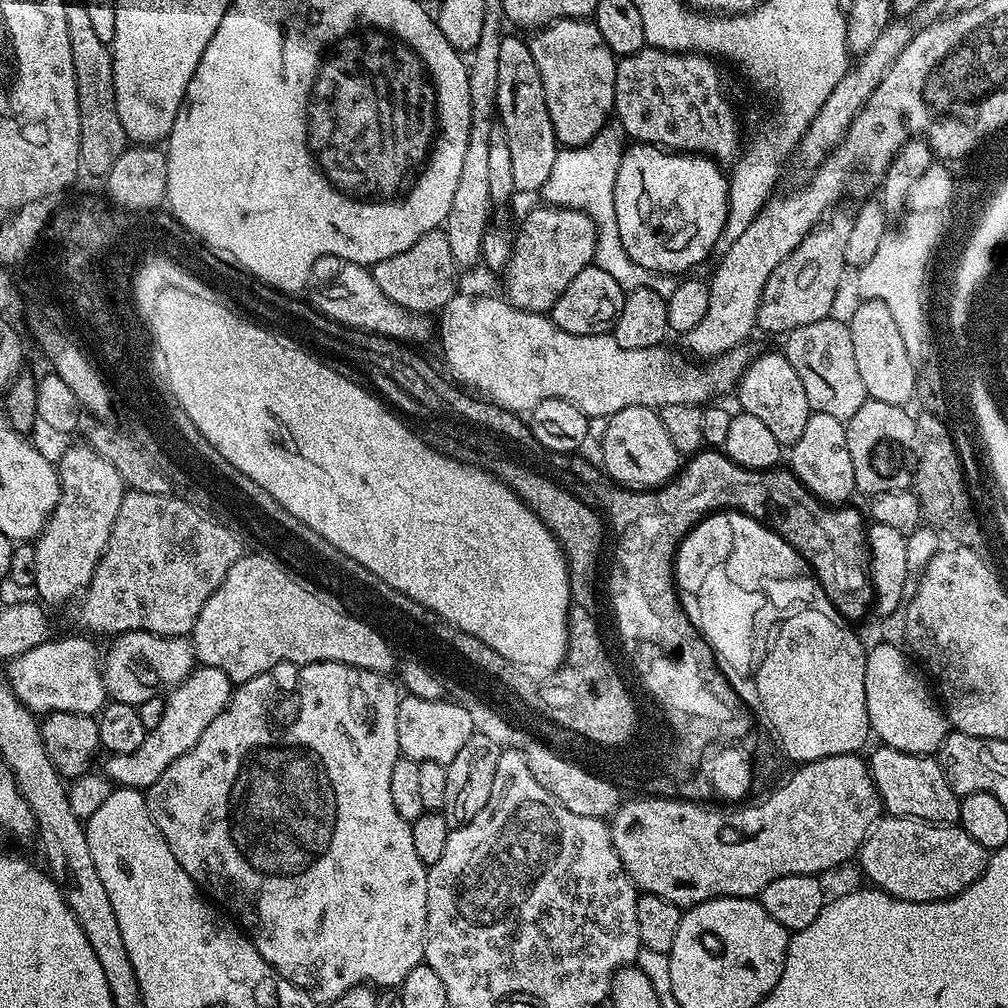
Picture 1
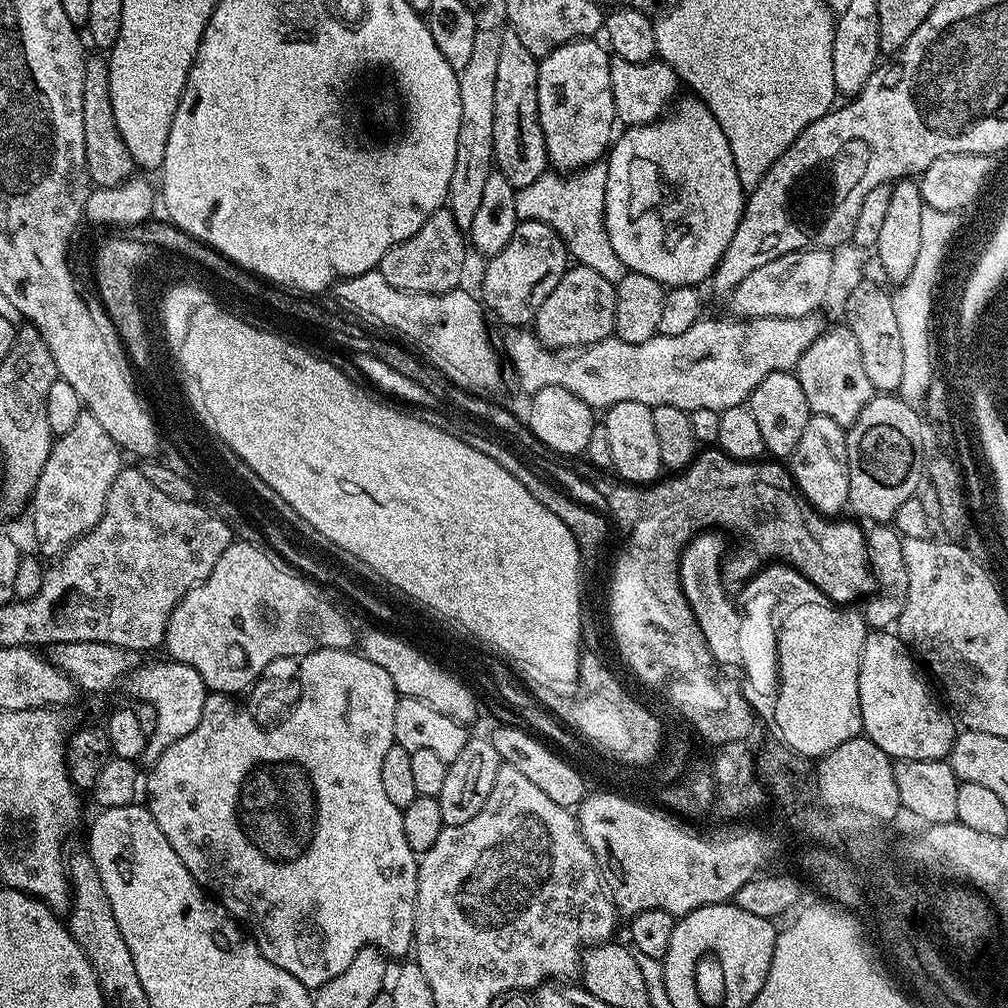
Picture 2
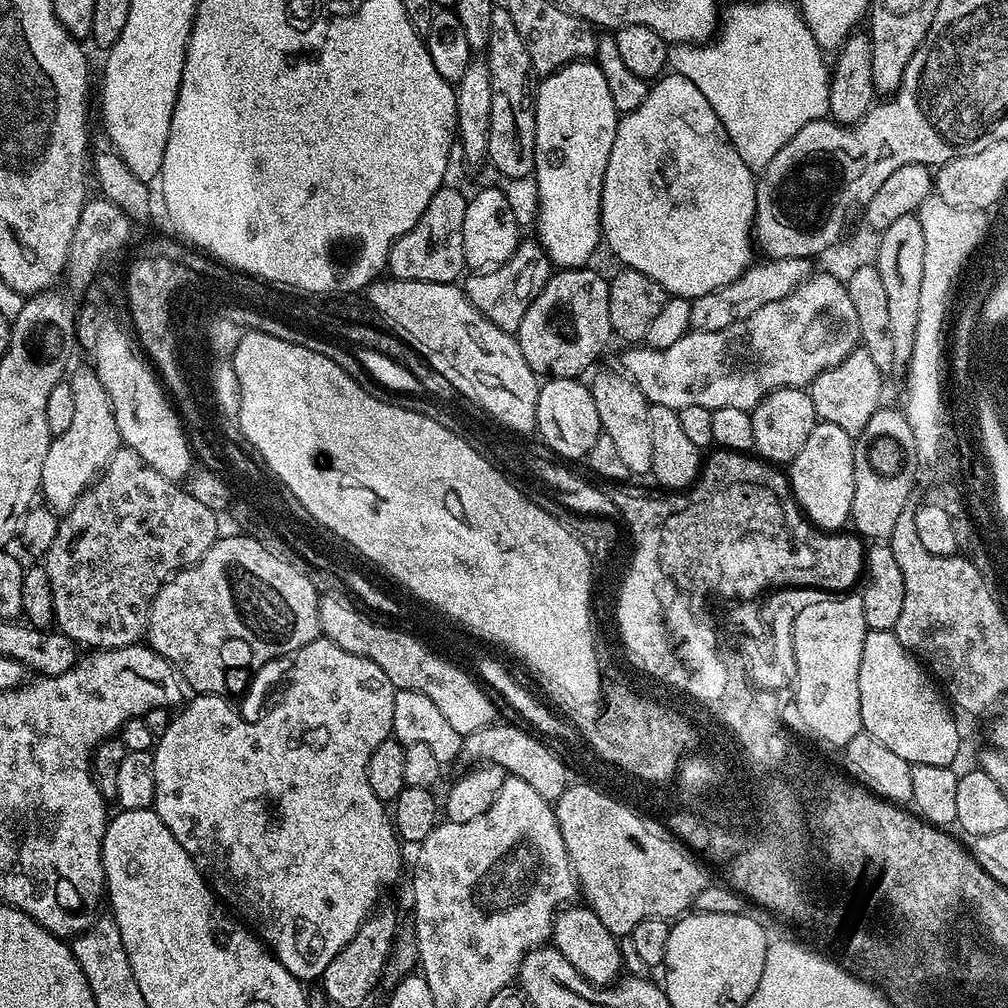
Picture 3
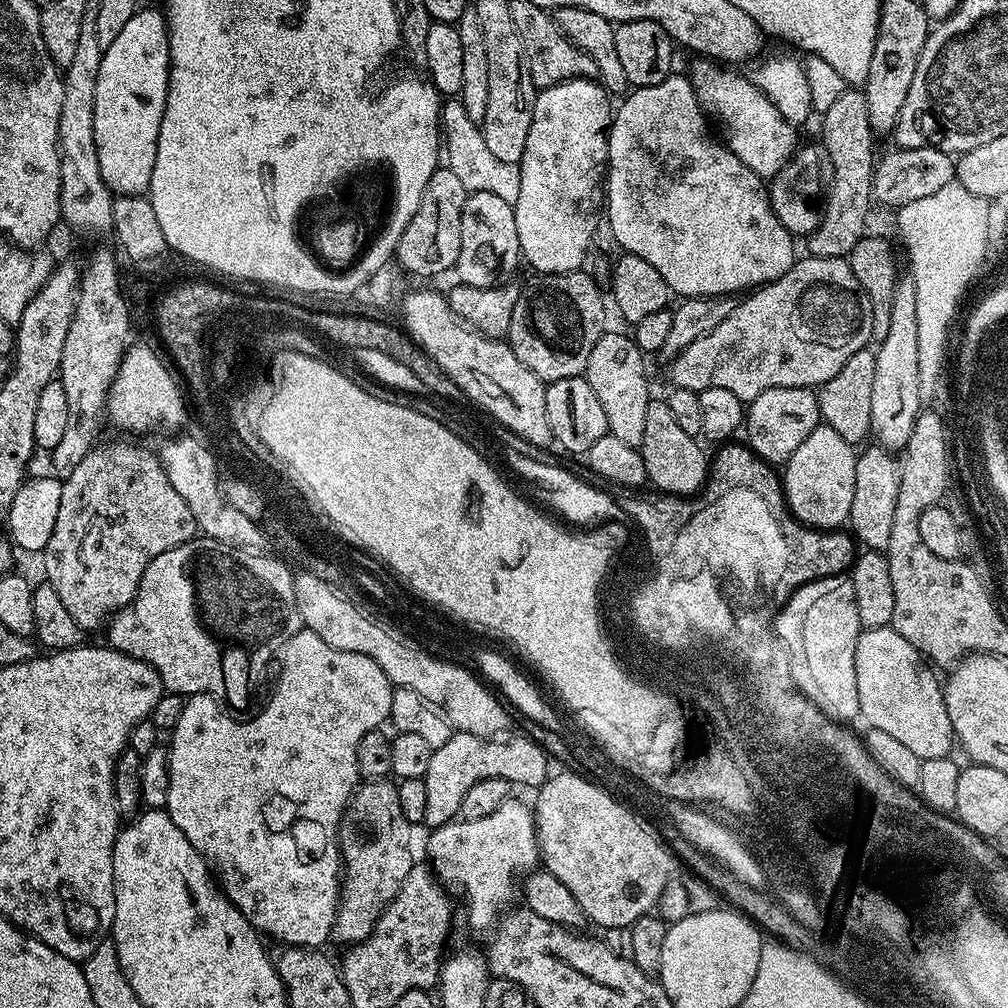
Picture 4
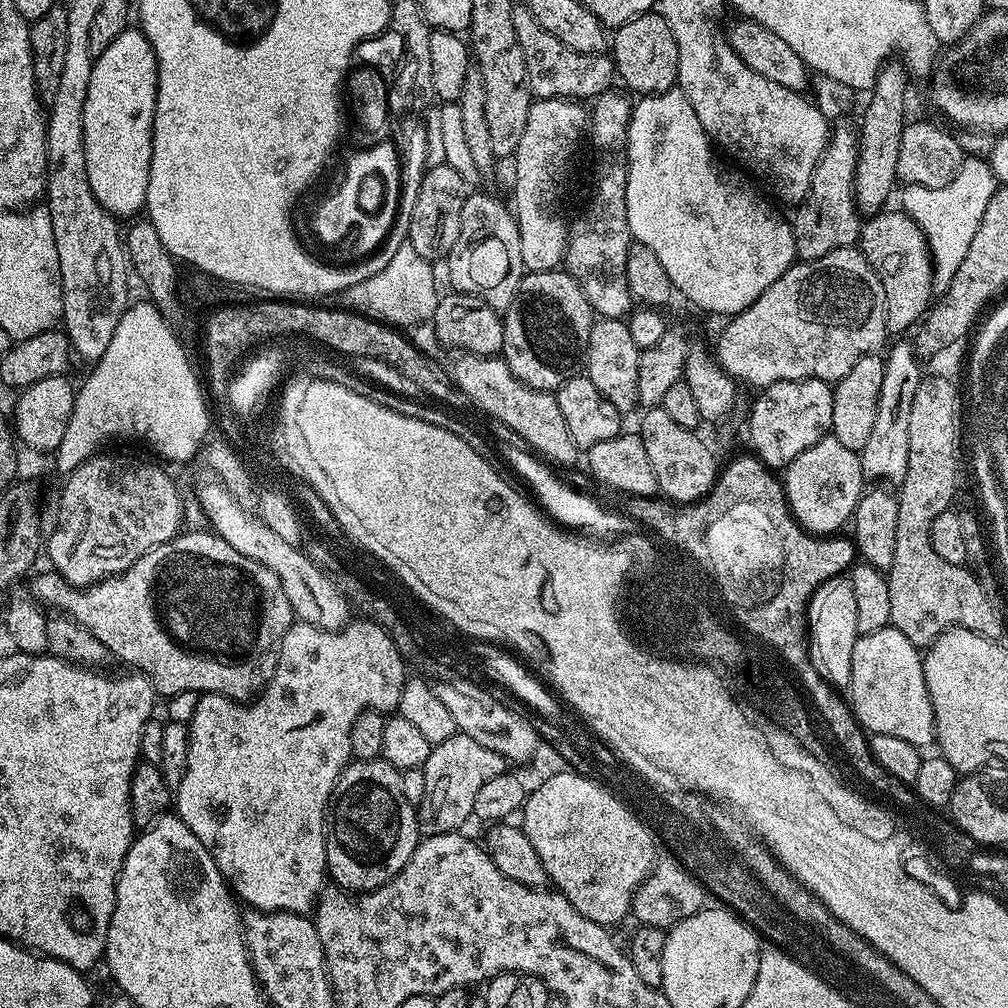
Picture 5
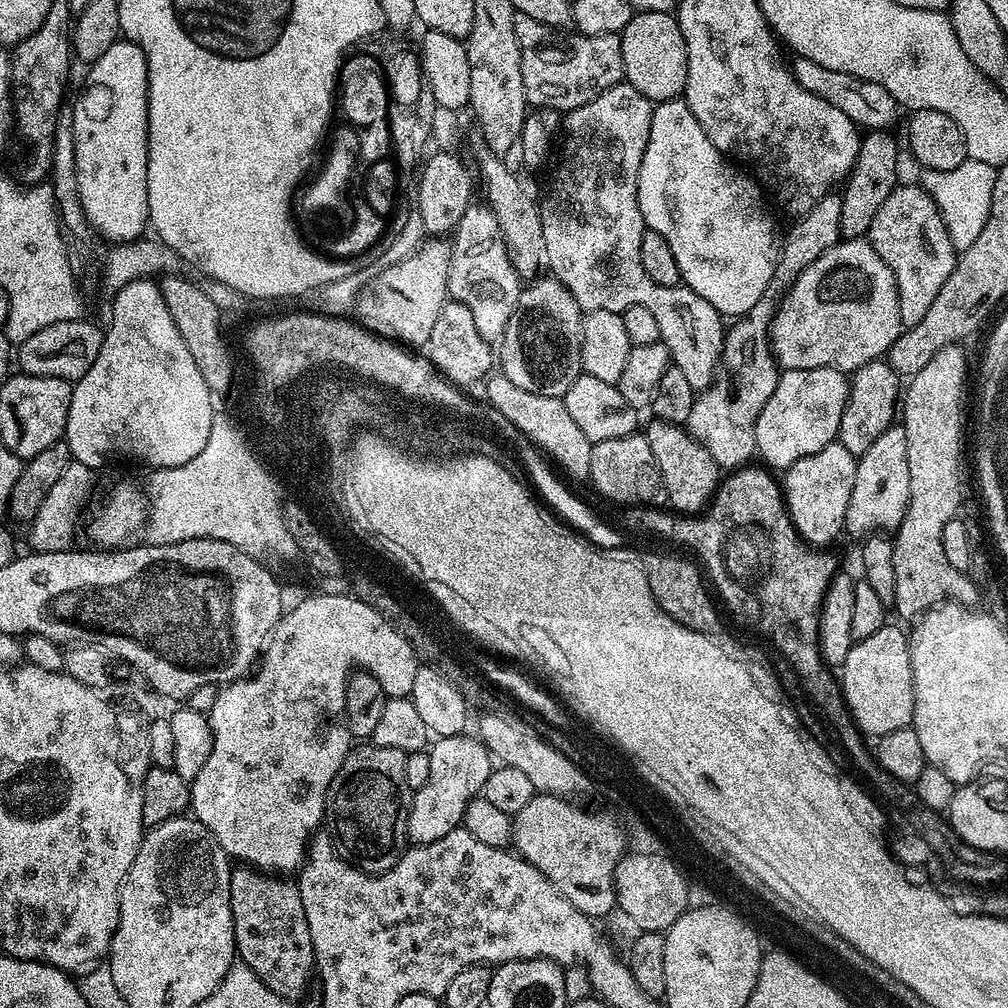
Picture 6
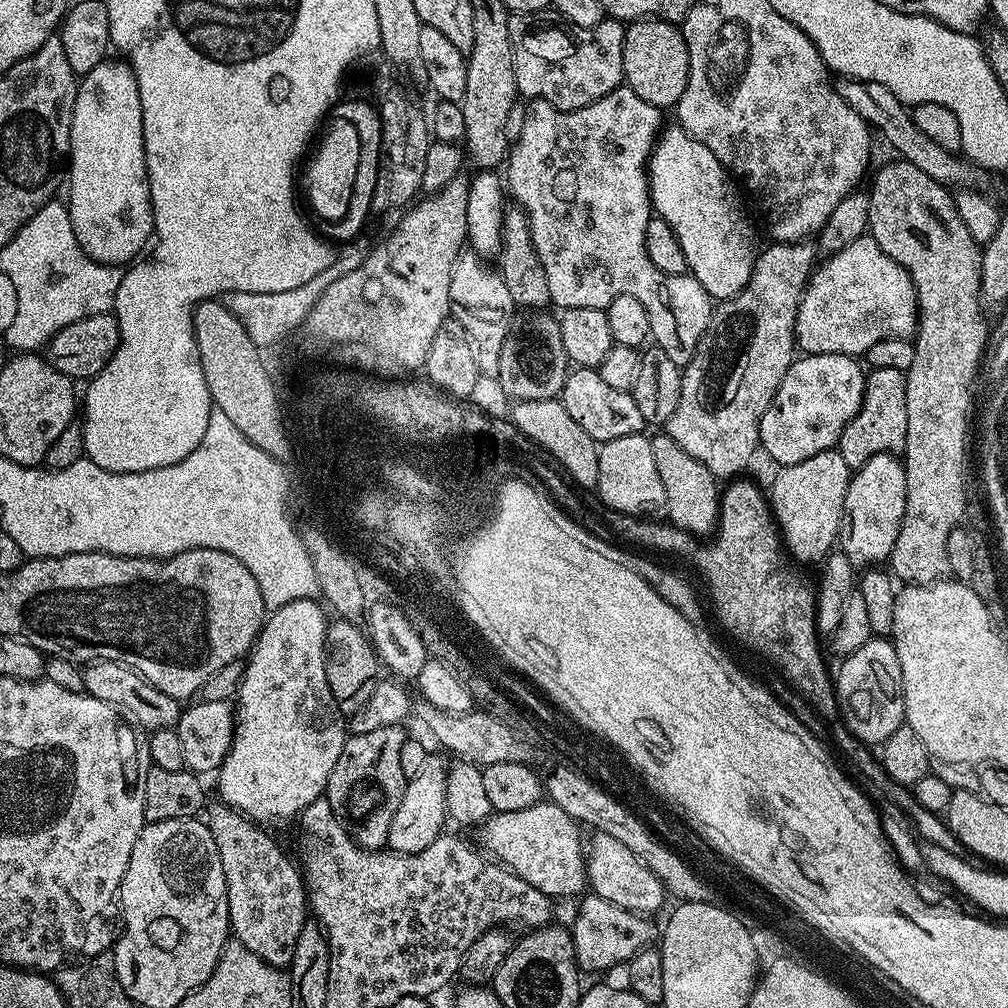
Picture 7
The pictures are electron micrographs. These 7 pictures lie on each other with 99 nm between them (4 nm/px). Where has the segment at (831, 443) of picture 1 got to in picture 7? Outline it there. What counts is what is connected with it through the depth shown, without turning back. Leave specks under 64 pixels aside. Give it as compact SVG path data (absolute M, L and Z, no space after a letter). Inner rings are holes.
M833 450L814 454L806 462L785 464L777 472L772 492L770 488L770 503L787 555L793 561L819 565L833 551L840 534L850 469L839 450Z

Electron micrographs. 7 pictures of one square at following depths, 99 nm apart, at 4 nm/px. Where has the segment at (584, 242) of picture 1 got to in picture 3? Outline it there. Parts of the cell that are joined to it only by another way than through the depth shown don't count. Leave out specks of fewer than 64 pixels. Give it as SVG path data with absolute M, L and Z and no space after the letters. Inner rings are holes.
M536 238L521 239L520 245L516 247L516 253L497 268L477 271L475 274L465 275L462 287L466 298L477 308L481 314L498 330L515 334L518 326L522 326L522 317L530 306L532 297L540 291L542 286L552 277L554 265L544 252L543 247Z

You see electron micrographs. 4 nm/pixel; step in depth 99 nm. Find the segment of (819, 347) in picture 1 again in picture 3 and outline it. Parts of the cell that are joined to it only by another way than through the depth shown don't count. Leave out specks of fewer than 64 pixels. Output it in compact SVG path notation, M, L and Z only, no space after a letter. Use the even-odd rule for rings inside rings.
M858 346L842 362L822 370L812 379L806 391L809 398L814 402L814 410L817 417L825 424L842 426L842 430L859 434L874 418L874 414L882 407L880 395L884 392L884 380L882 370L874 366L870 354L863 346Z

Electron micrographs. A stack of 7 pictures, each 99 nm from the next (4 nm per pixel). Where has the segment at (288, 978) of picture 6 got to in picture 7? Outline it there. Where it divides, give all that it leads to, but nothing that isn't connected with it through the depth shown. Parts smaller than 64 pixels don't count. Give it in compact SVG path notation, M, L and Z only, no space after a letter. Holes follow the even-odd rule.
M223 802L207 807L206 823L218 847L222 870L226 879L229 929L233 937L251 953L279 968L291 965L295 943L308 919L307 892L299 867L284 854L277 842L243 813Z

